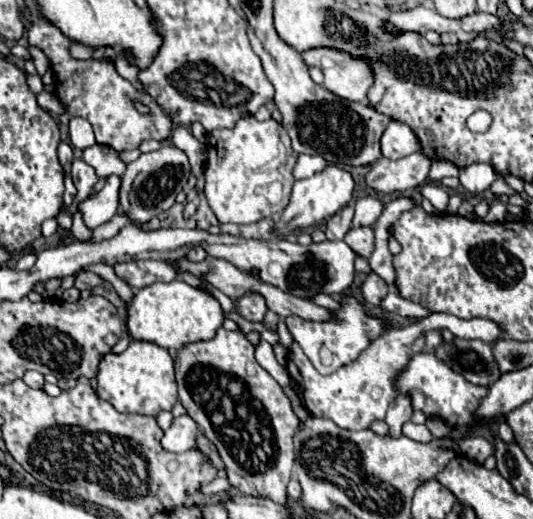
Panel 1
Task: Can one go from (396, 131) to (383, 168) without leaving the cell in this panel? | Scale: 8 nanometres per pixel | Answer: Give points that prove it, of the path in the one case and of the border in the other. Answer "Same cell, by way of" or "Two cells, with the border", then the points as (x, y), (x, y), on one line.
Two cells, with the border (382, 156), (388, 159), (396, 160), (402, 159), (402, 157), (408, 157), (408, 155), (412, 155), (412, 153), (421, 152)

